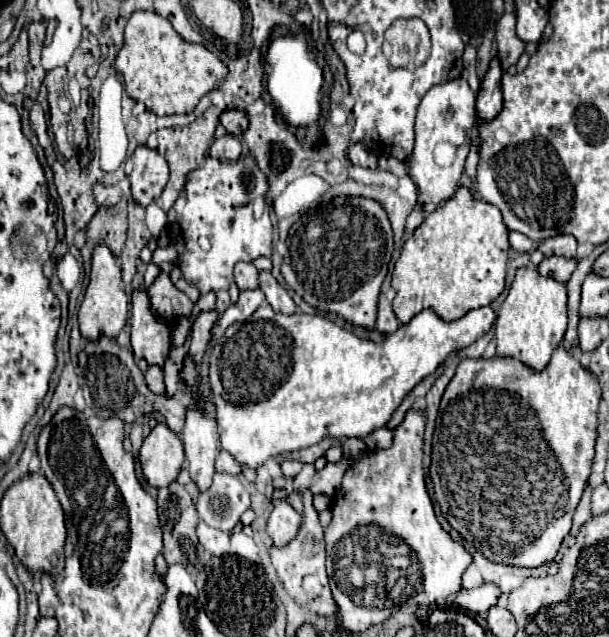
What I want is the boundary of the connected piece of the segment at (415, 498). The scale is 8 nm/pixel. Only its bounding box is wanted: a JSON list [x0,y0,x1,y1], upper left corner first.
[325,410,473,606]

